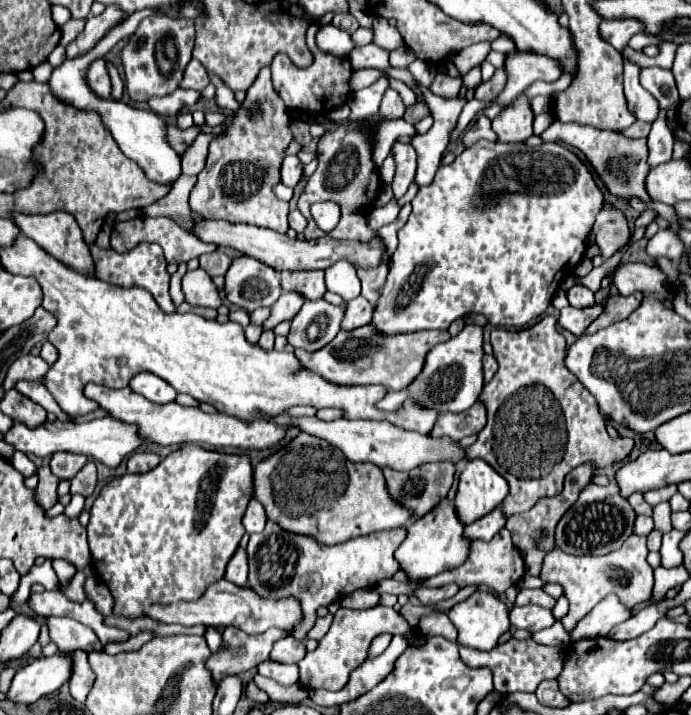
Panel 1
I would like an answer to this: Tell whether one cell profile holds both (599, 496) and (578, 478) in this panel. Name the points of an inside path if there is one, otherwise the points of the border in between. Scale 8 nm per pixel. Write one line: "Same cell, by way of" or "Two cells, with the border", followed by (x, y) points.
Two cells, with the border (555, 546), (555, 529), (559, 519), (575, 503), (581, 489), (590, 484)

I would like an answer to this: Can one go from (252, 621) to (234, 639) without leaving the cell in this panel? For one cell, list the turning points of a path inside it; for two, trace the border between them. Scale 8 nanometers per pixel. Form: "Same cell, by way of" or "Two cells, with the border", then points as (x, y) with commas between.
Two cells, with the border (221, 629), (233, 626), (249, 635), (256, 635), (264, 633), (269, 629), (277, 628), (286, 631), (289, 635)

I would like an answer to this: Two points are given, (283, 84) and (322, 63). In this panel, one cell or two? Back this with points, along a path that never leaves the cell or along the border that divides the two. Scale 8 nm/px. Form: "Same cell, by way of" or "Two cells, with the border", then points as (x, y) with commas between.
Same cell, by way of (304, 81)

